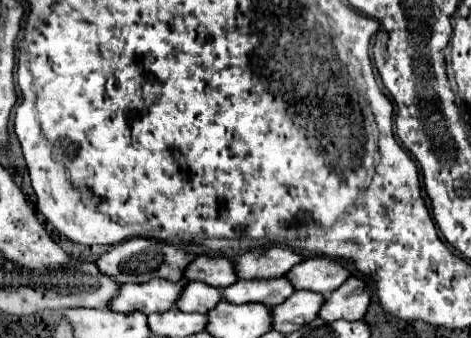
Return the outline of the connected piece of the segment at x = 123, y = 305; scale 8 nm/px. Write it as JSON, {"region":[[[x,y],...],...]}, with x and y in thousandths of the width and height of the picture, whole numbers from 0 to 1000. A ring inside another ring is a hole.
{"region":[[[321,822],[321,834],[304,834],[304,840],[261,840],[253,876],[244,876],[244,888],[236,893],[236,917],[265,923],[265,929],[355,923],[372,911],[397,834],[401,834],[397,822],[384,822],[380,834]]]}

